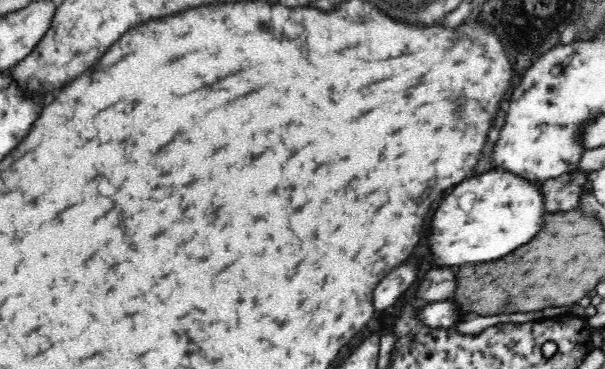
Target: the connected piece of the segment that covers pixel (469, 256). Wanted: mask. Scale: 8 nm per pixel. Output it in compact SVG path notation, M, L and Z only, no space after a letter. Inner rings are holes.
M492 171L466 179L452 189L432 215L428 243L438 265L462 265L500 259L526 245L540 229L546 215L541 185L508 171Z

